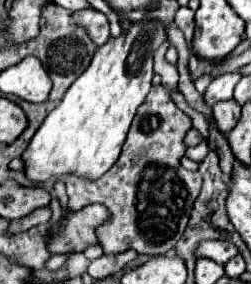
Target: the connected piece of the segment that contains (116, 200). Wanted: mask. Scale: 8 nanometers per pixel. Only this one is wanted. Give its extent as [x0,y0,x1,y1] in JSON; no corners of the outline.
[65,86,203,256]

